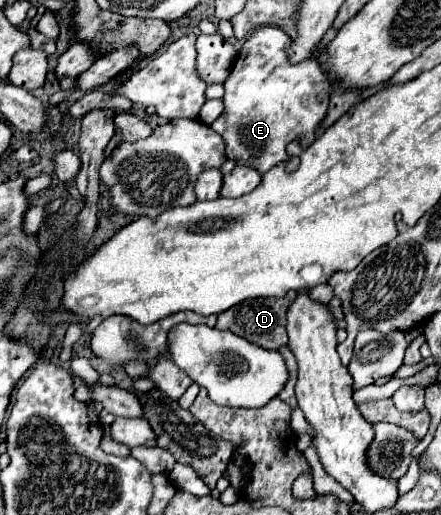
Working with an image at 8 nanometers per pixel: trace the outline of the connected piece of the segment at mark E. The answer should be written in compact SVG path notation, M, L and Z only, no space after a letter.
M261 27L259 31L249 35L225 83L225 97L223 97L225 111L211 125L211 129L217 131L225 141L227 159L235 161L237 165L253 167L259 173L267 173L277 163L291 161L291 157L287 155L287 145L291 141L299 141L301 149L307 147L315 139L315 131L319 123L323 121L323 115L327 113L329 81L325 73L321 71L319 61L311 57L297 65L287 63L287 43L289 41L291 37L285 31L279 31L279 27Z

